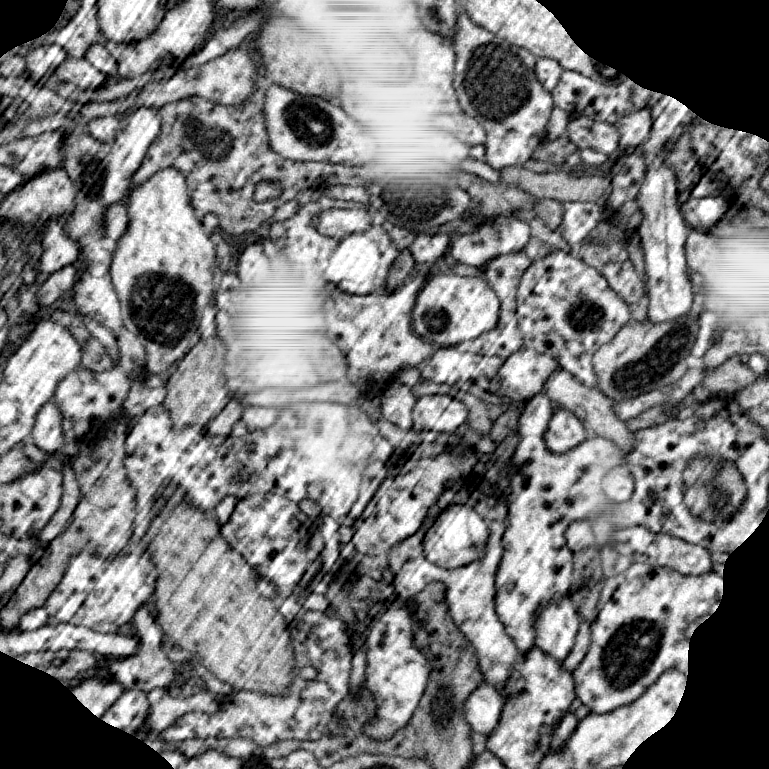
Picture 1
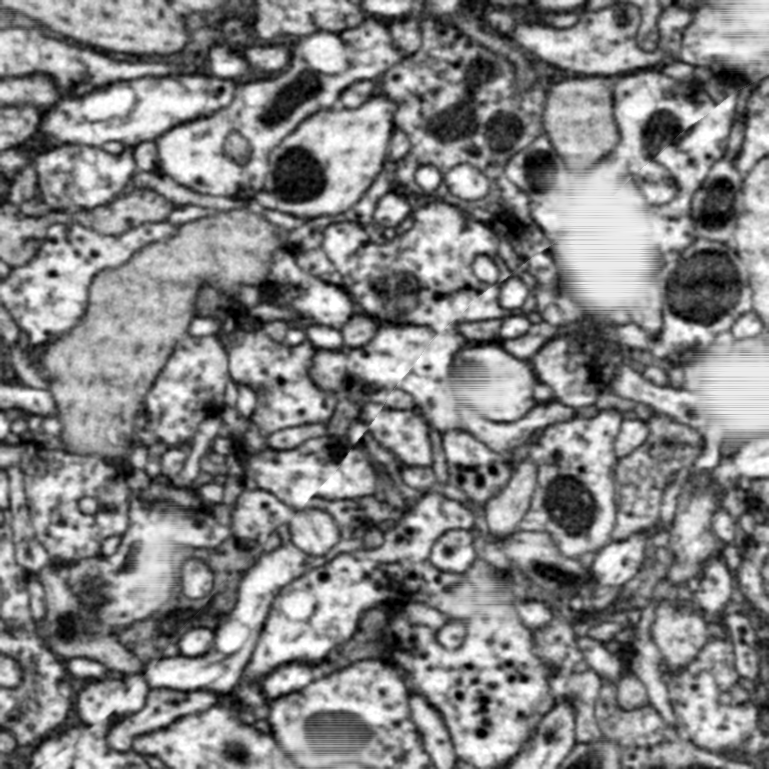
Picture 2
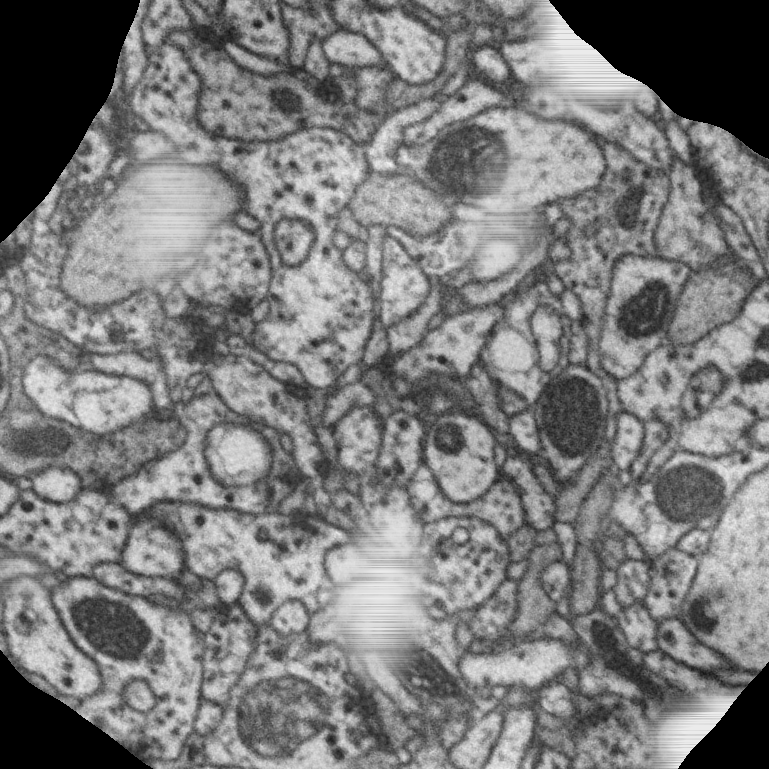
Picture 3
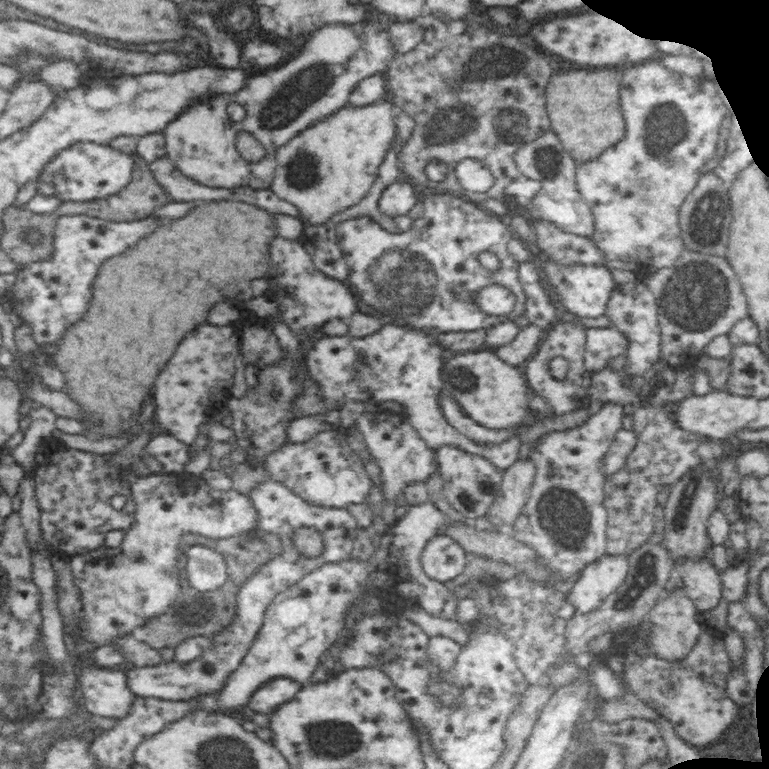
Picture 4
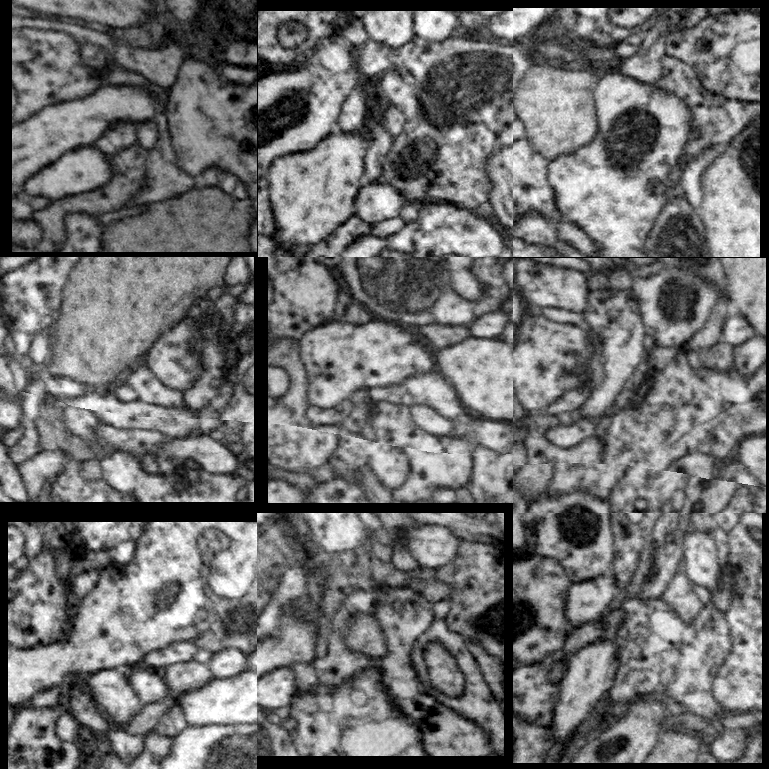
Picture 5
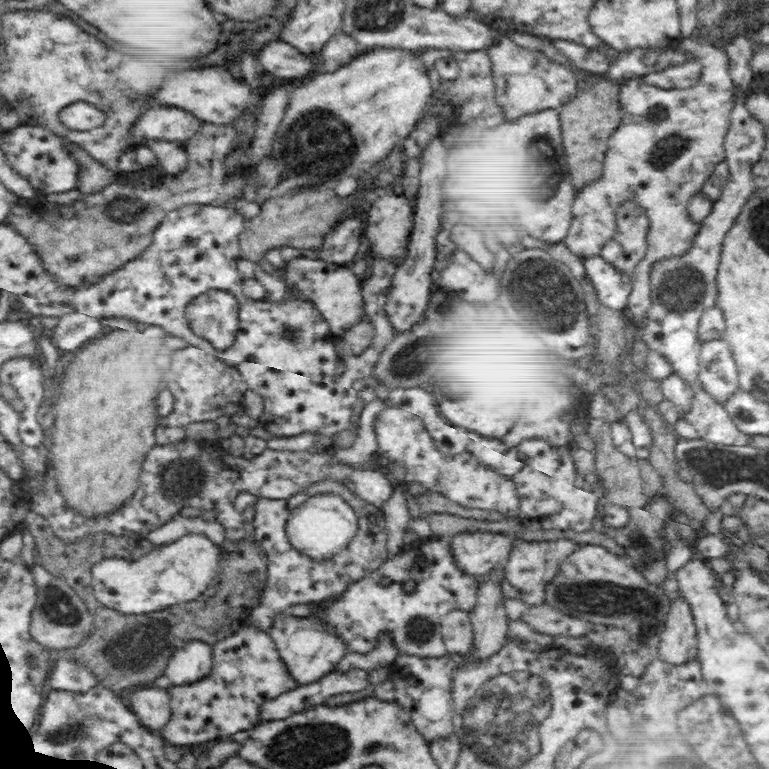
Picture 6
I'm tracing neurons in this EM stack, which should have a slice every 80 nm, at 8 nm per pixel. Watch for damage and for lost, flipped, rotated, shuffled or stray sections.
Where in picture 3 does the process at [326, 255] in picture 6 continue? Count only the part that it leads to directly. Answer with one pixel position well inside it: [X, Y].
[442, 255]

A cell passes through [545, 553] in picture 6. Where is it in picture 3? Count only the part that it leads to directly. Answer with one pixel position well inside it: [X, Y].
[445, 575]

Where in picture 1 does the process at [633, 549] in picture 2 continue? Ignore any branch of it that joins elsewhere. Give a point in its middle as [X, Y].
[664, 233]

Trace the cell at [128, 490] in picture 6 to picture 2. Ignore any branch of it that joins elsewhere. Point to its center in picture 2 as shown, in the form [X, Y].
[98, 374]

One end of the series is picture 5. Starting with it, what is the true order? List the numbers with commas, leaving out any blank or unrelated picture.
5, 4, 2, 1, 3, 6

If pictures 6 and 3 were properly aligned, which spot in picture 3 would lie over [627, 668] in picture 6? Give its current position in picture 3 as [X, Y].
[407, 746]

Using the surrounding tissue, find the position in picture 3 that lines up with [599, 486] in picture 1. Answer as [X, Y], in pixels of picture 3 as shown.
[284, 600]

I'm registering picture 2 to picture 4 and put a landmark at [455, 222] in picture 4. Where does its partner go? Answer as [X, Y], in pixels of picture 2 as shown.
[447, 229]

